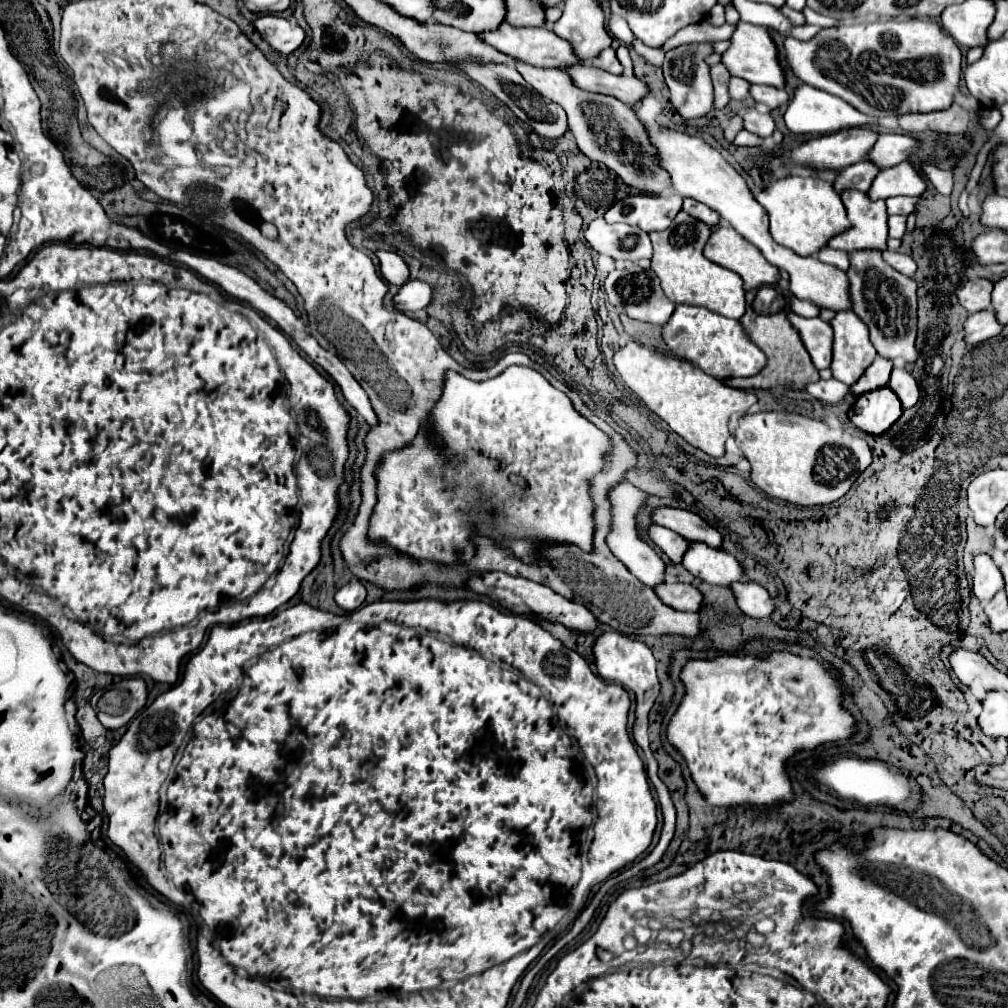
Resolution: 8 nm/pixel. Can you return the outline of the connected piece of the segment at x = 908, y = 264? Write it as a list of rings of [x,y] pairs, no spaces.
[[[886,251],[886,255],[882,255],[882,257],[888,265],[892,265],[892,269],[900,271],[906,277],[912,277],[916,273],[916,263],[908,255],[902,255],[902,253],[896,253],[896,251]]]

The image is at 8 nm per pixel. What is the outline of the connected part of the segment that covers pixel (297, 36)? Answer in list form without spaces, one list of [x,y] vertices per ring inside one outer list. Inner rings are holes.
[[[274,15],[258,17],[254,21],[254,27],[262,35],[262,39],[282,55],[292,53],[304,41],[304,31],[300,25],[292,25],[290,21]]]

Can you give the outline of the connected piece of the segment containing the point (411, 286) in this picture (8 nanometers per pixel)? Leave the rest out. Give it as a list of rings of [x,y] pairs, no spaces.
[[[406,281],[394,295],[394,305],[400,311],[420,311],[432,301],[432,289],[422,281]]]

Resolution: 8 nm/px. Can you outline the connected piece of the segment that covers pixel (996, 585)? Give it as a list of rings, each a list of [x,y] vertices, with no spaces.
[[[978,555],[974,559],[974,579],[972,579],[972,591],[978,597],[978,601],[986,603],[1002,589],[1004,581],[1000,569],[994,565],[994,561],[988,555]]]

